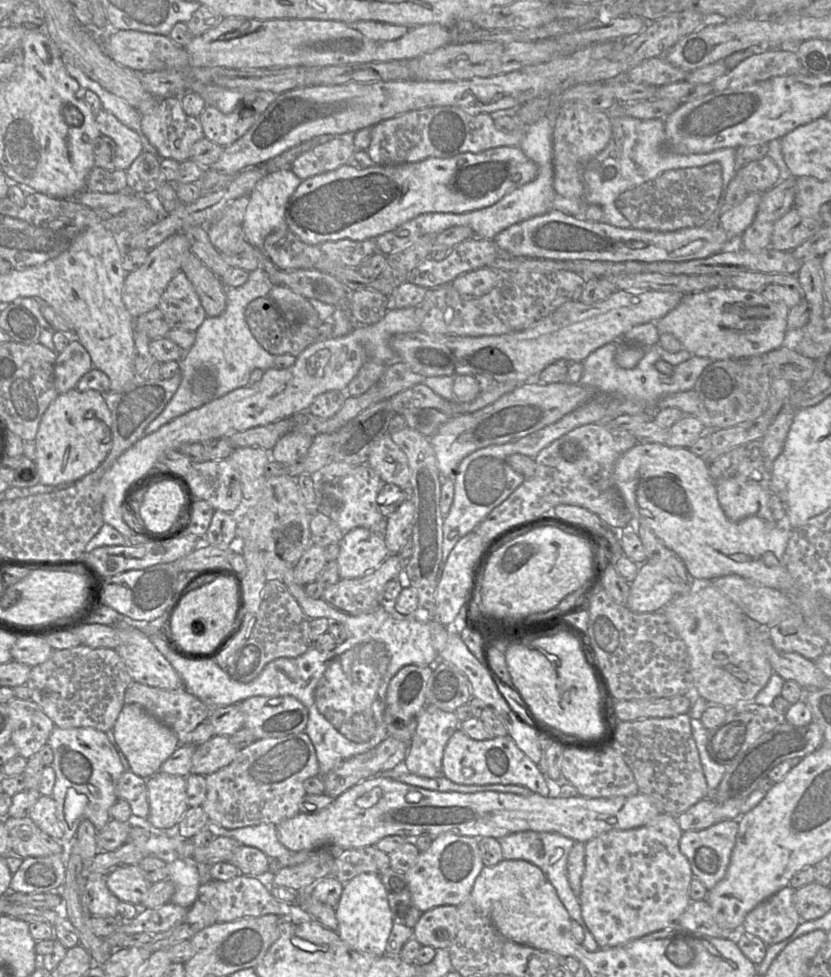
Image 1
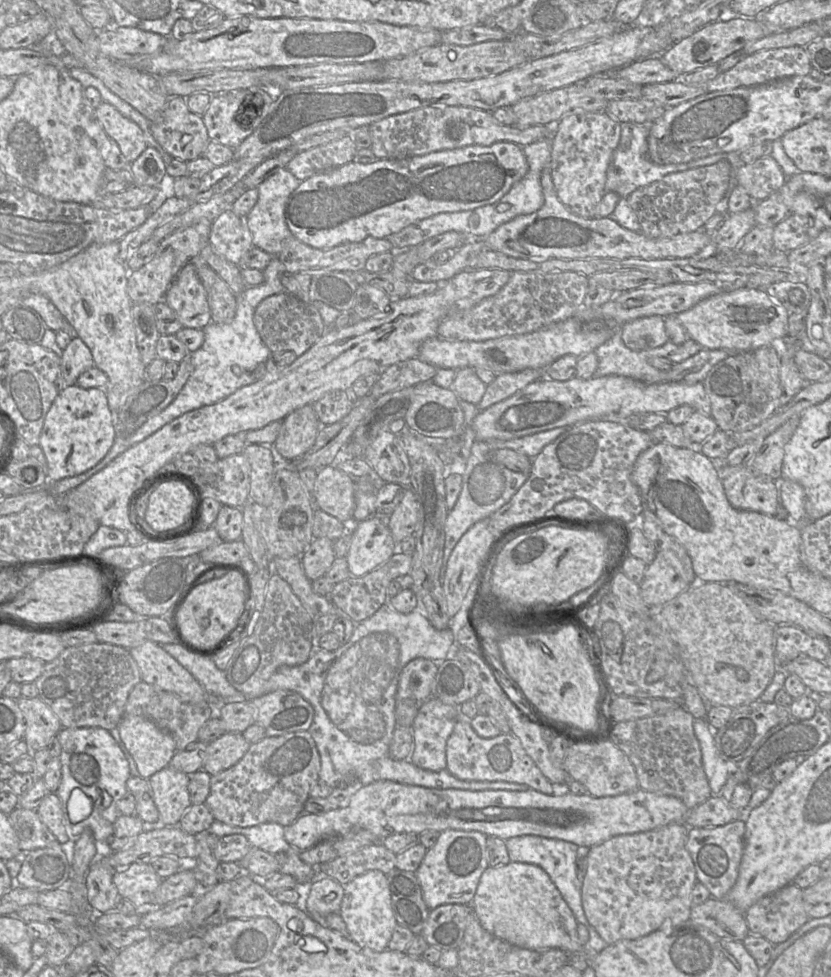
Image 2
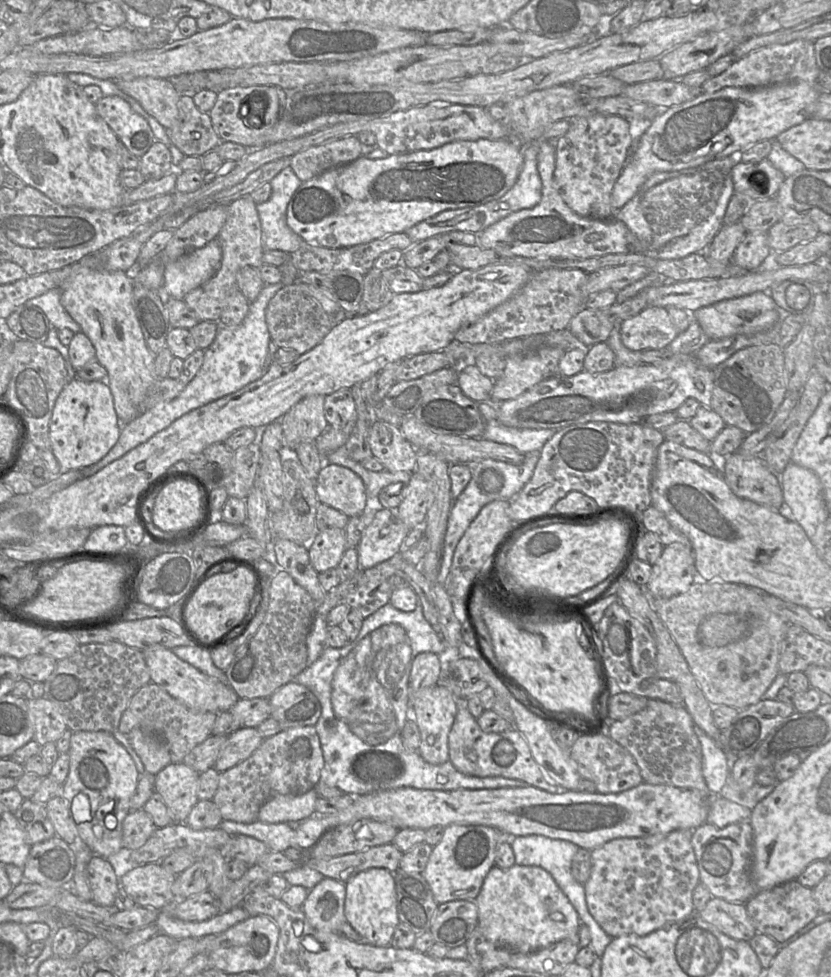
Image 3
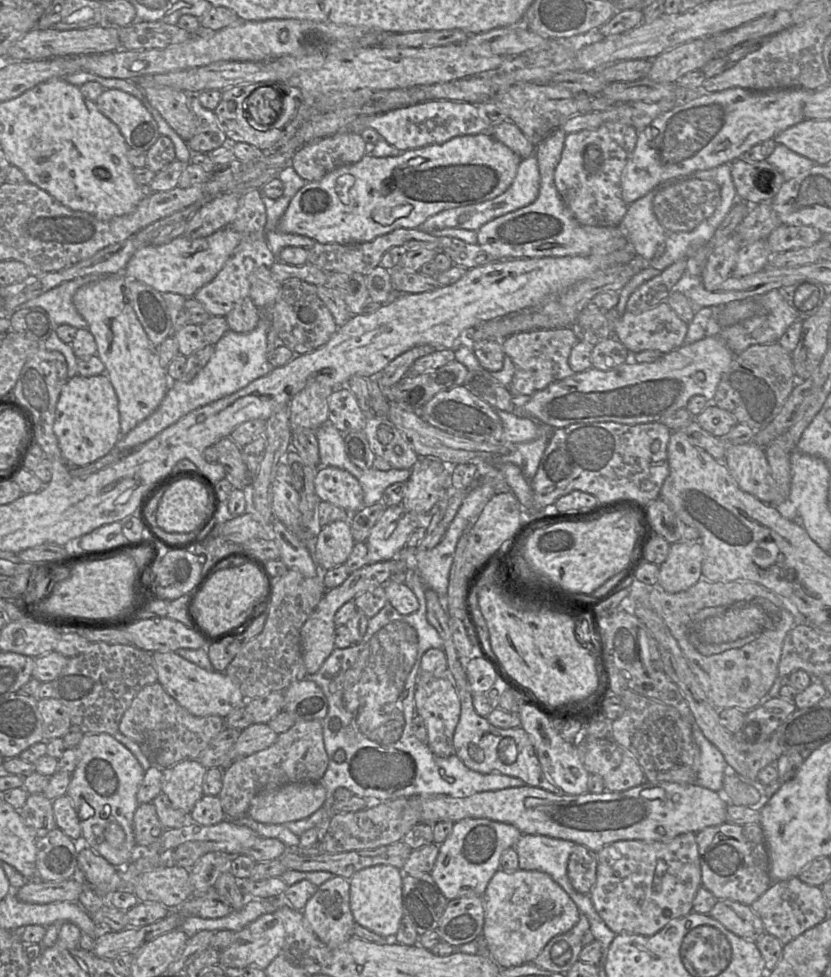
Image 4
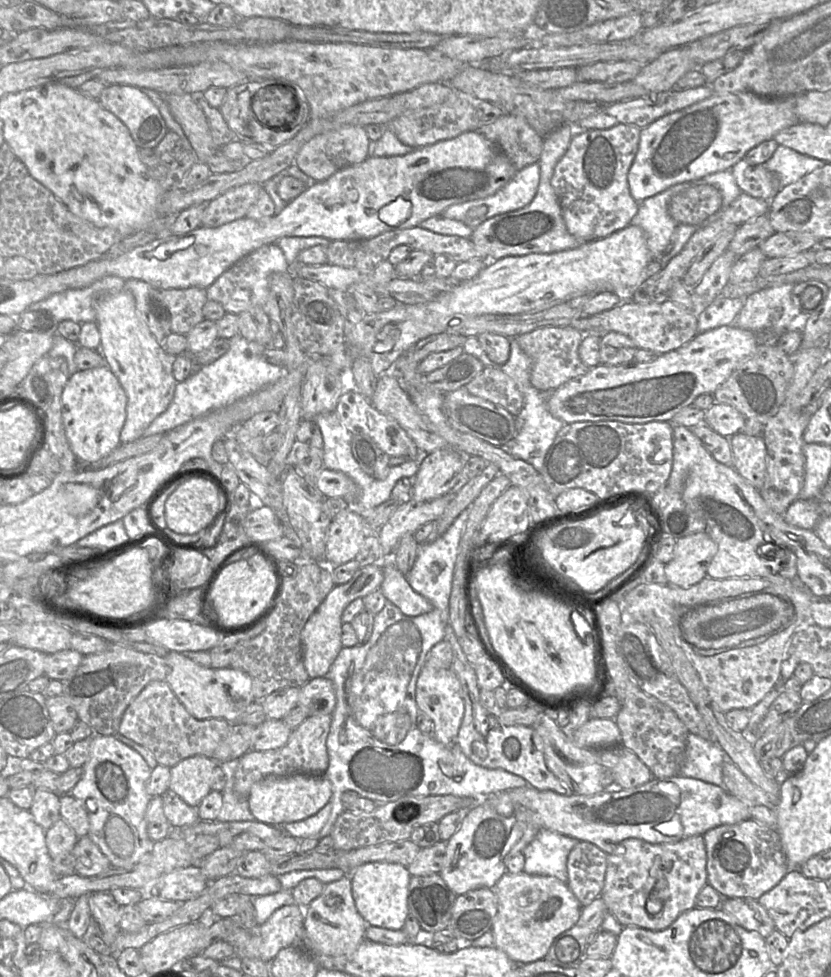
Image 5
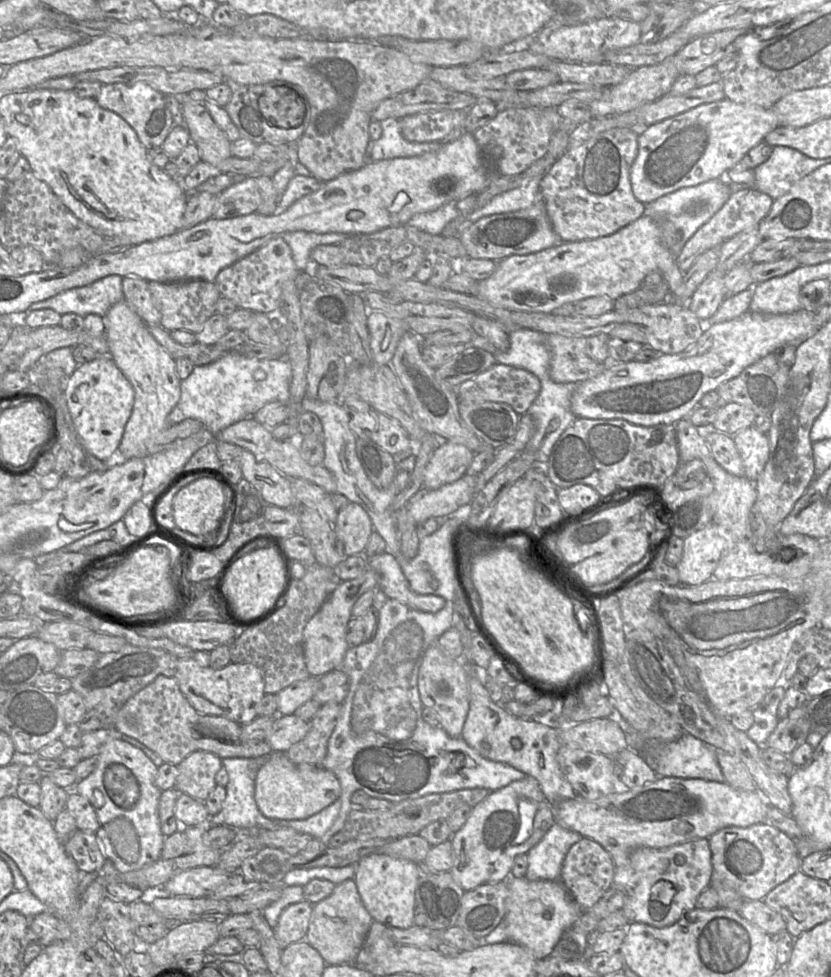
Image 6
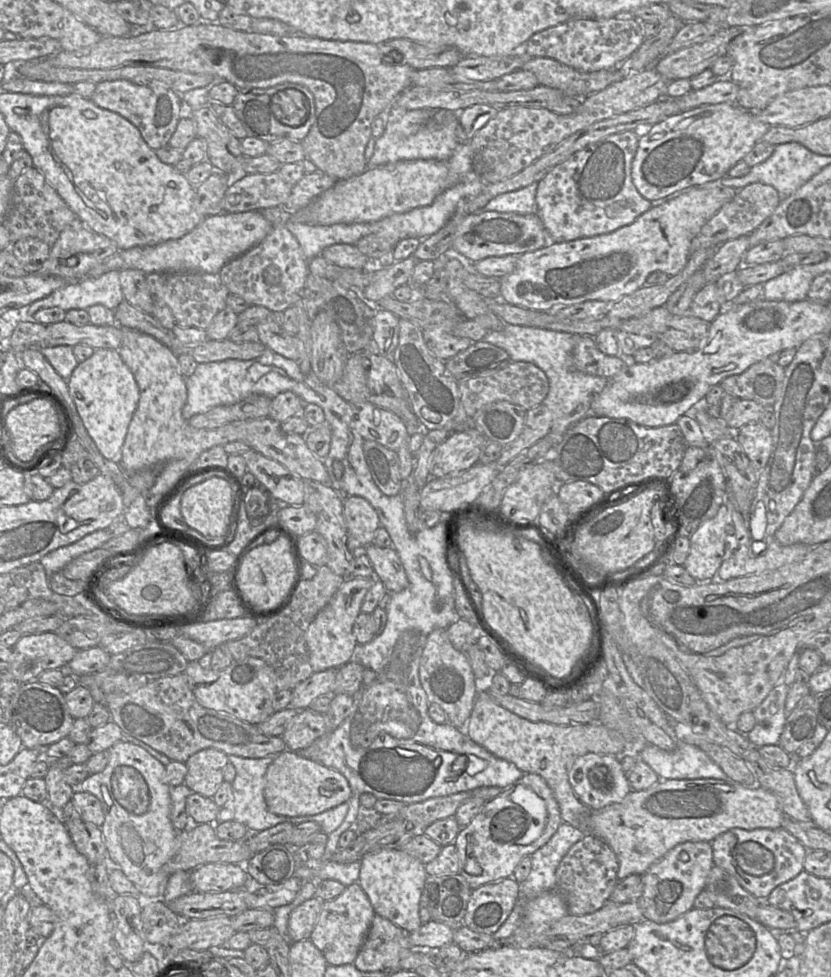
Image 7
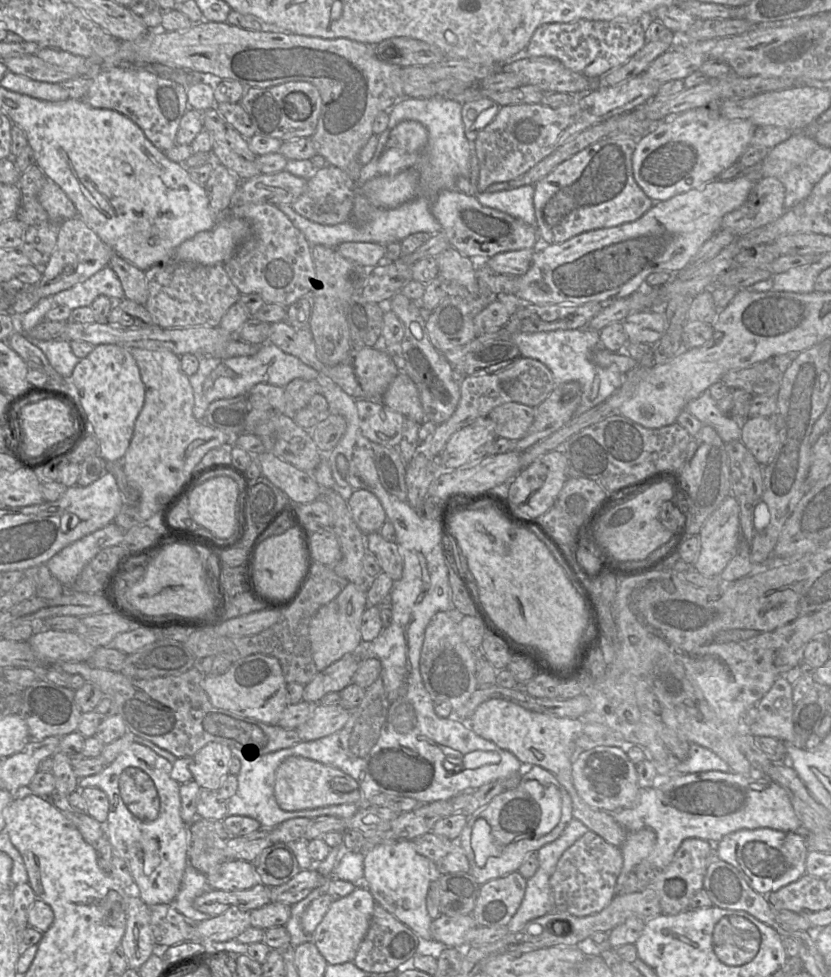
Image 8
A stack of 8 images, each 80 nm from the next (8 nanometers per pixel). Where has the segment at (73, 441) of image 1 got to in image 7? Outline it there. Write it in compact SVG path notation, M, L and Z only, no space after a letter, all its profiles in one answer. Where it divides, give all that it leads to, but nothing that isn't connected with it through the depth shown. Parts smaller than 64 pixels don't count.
M95 350L90 358L77 365L67 384L77 412L99 452L108 460L118 460L140 398L137 382L119 352Z

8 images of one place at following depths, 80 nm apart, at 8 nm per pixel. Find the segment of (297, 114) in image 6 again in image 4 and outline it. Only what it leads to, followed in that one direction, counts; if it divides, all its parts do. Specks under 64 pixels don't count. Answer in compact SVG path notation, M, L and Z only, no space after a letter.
M265 86L256 89L245 102L245 112L251 114L259 125L273 124L282 113L282 98L274 88Z

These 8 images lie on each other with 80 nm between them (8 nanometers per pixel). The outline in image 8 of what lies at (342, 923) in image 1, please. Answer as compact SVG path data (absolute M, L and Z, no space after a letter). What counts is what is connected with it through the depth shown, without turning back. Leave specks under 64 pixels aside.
M400 841L393 844L380 844L365 854L362 885L372 894L376 903L413 930L419 938L433 940L426 899L431 882L440 877L435 863L419 854L414 841Z

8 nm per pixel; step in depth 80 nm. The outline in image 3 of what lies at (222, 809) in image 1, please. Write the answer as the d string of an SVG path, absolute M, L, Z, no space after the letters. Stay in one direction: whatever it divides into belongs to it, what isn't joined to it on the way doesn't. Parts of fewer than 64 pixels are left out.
M303 726L282 730L266 738L253 754L236 766L219 774L218 788L212 801L220 810L223 820L252 823L257 821L260 808L279 795L301 795L313 789L320 780L324 757L315 726Z

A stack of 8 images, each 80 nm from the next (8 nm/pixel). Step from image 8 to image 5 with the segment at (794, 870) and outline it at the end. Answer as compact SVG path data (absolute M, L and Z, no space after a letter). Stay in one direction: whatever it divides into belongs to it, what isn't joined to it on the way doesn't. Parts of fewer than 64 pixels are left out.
M756 820L721 825L703 835L707 853L707 882L724 898L758 900L792 869L783 850L780 834Z

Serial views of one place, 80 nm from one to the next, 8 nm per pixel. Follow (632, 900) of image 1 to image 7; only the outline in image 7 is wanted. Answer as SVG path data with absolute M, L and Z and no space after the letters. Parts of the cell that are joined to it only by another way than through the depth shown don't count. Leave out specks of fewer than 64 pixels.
M687 841L669 850L641 875L643 892L637 904L644 919L659 924L667 923L694 908L694 901L705 889L713 866L711 842Z

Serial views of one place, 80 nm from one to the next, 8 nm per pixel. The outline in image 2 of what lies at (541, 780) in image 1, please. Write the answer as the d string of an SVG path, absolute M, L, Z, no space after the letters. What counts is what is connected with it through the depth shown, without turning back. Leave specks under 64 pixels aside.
M459 714L446 743L446 769L463 781L489 781L525 784L530 789L553 795L552 784L524 750L521 741L511 732L493 738L482 738L472 728L471 719Z

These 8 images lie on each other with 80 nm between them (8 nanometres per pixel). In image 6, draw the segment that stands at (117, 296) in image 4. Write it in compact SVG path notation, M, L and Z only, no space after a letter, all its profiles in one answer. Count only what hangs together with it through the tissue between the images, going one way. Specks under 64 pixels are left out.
M122 300L114 304L102 317L105 325L105 337L108 342L109 356L133 386L135 392L131 416L125 426L118 448L117 459L128 460L145 457L147 449L155 445L155 437L167 425L169 413L178 403L181 396L181 382L176 372L176 360L154 339L144 321Z

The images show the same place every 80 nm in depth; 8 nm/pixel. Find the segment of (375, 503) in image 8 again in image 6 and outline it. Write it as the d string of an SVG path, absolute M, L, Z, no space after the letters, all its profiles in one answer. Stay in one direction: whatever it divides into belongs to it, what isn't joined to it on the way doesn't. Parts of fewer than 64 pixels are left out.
M349 502L338 512L335 531L343 545L344 555L349 557L363 553L374 528L366 510Z

